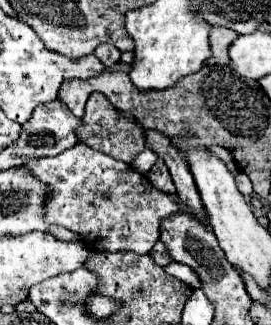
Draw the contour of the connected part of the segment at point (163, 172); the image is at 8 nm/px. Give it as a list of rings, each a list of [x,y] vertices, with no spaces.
[[[159,159],[159,161],[155,163],[155,167],[147,173],[147,179],[149,179],[157,189],[161,189],[161,191],[165,191],[165,193],[175,193],[175,185],[173,185],[173,181],[171,181],[169,169],[165,167],[163,159]]]

